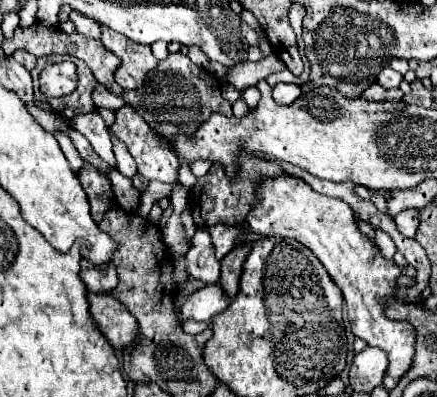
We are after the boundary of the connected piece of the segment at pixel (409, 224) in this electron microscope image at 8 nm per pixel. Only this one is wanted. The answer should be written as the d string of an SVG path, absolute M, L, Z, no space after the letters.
M407 211L407 213L399 213L399 215L395 215L395 225L397 225L397 229L399 229L399 233L401 235L405 235L405 237L415 237L415 233L417 233L417 223L419 223L419 213L415 213L415 211Z

